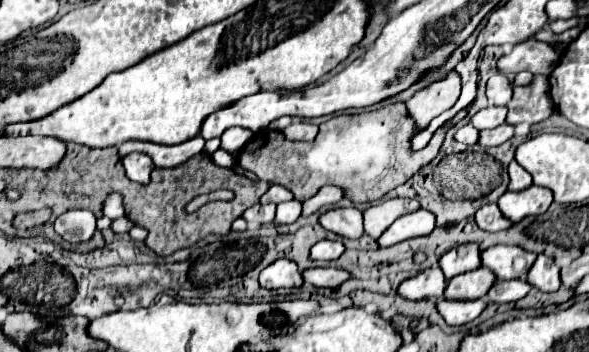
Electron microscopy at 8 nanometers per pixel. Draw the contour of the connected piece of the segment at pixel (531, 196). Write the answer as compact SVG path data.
M529 186L521 192L505 192L499 198L501 212L513 220L521 222L527 216L541 216L553 202L553 192L543 186Z

